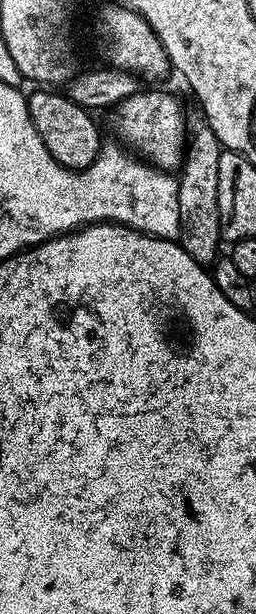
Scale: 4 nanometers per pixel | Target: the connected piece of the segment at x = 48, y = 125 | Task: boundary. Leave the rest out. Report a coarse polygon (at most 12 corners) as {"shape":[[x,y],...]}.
{"shape":[[28,93],[29,120],[65,168],[89,168],[103,137],[90,109]]}

